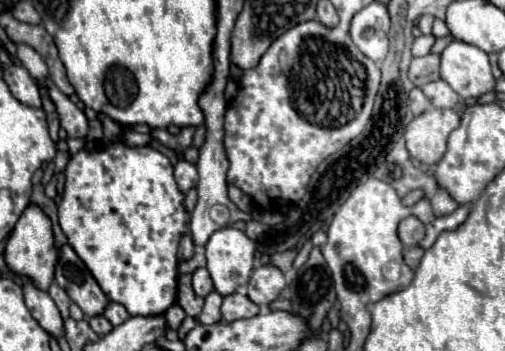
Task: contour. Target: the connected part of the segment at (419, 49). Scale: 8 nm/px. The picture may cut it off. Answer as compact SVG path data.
M419 35L413 43L413 57L425 57L431 53L431 47L435 43L433 35Z

